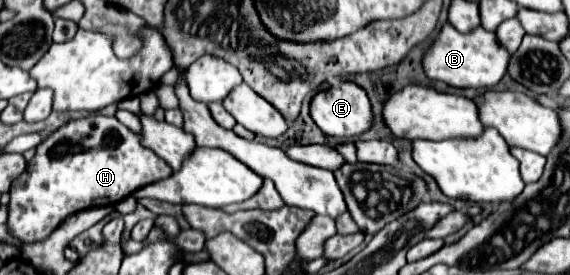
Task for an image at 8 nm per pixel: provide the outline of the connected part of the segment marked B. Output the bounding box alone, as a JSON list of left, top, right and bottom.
[422,22,510,88]

